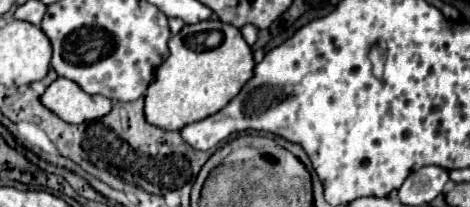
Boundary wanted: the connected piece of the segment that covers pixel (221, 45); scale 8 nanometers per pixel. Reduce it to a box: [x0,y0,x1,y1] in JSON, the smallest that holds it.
[146,21,254,129]

